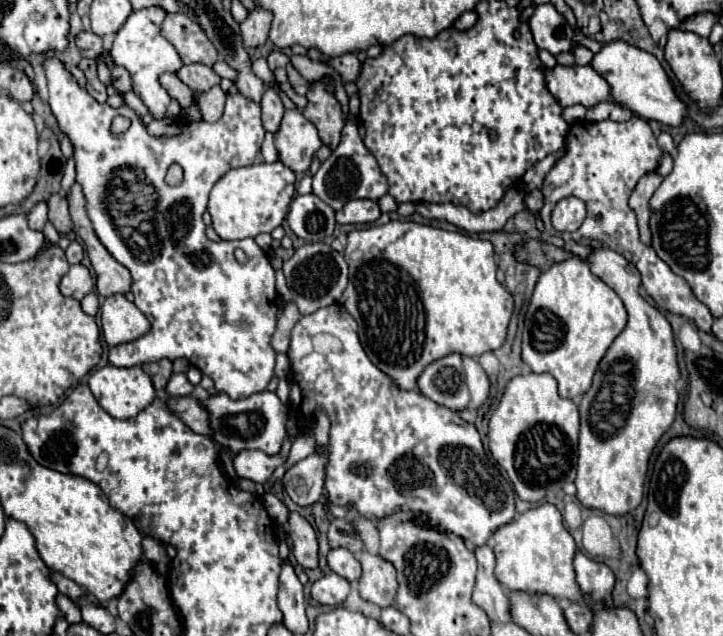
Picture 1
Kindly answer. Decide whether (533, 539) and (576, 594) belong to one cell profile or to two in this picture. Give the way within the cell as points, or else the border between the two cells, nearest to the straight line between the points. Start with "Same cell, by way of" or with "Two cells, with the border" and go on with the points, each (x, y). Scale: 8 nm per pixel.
Same cell, by way of (528, 566), (568, 591)

